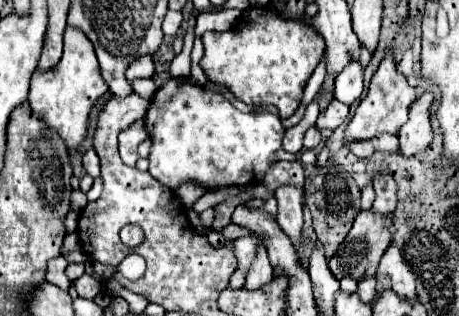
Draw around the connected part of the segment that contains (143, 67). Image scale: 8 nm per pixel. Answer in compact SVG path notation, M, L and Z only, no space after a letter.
M146 55L146 57L136 57L128 71L126 71L126 77L128 81L132 83L134 79L142 79L142 77L152 77L154 75L154 61L152 61L152 55Z

